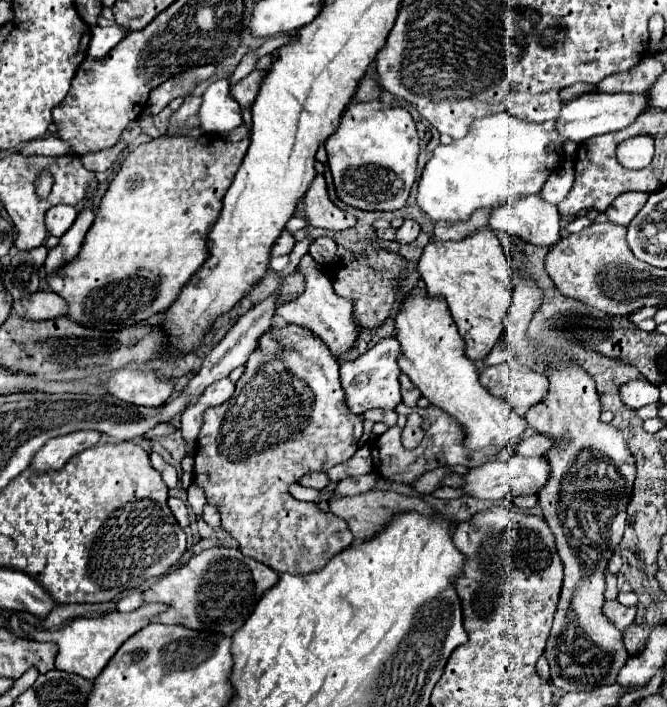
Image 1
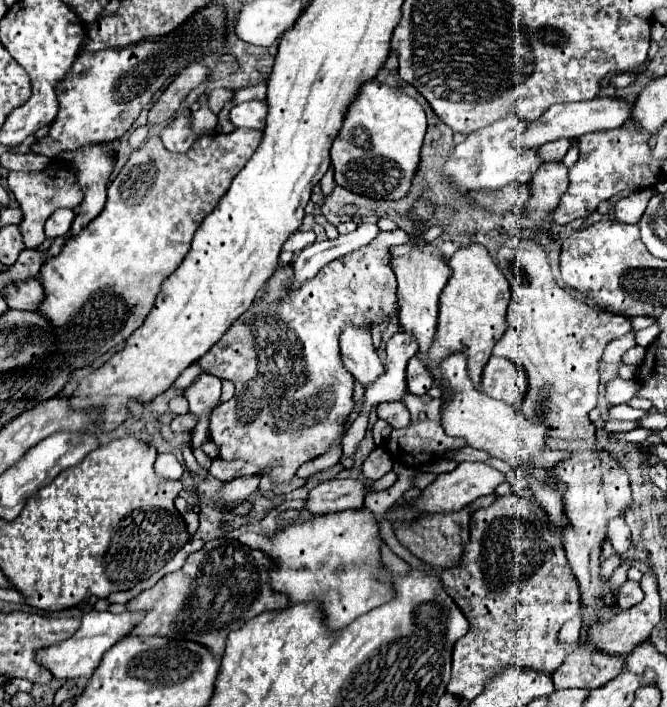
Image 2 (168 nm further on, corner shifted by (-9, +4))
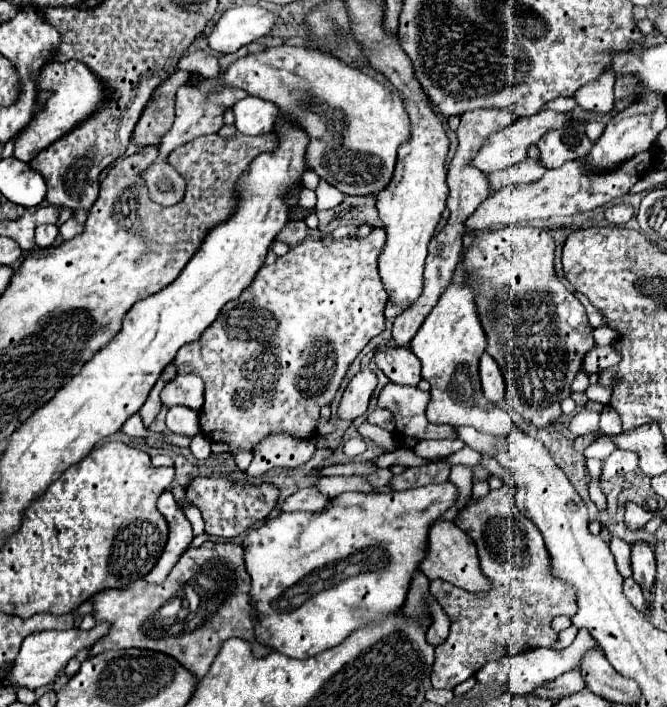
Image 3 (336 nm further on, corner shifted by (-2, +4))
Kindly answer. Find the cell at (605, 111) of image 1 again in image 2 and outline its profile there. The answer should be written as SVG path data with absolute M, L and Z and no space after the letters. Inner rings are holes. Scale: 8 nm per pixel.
M592 98L592 100L578 100L566 104L554 104L552 108L542 114L542 118L534 120L526 134L522 136L524 146L542 146L546 142L554 142L558 138L580 138L582 134L590 134L596 130L610 130L622 126L632 114L632 102L624 98Z

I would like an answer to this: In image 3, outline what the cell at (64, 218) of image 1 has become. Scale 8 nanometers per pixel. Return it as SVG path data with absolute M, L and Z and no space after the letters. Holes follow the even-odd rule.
M47 224L47 226L39 226L35 230L35 242L39 248L49 248L55 244L57 238L57 226L55 224Z

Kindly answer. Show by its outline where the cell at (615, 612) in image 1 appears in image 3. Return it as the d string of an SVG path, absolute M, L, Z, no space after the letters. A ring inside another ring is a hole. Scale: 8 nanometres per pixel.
M627 578L625 580L625 596L627 596L627 600L637 608L637 610L641 610L641 612L645 612L649 606L647 606L647 600L645 600L645 596L643 596L643 590L641 590L641 586L633 580L633 578Z

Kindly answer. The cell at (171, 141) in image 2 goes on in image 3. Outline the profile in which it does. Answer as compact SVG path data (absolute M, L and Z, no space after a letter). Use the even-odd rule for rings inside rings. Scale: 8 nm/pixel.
M223 70L219 72L217 78L203 78L199 74L193 74L189 78L187 84L183 84L179 90L177 90L177 114L175 114L175 124L173 128L163 136L163 142L161 142L161 150L159 150L159 156L157 156L157 162L153 162L147 170L143 170L141 178L149 190L149 198L161 206L173 206L177 204L179 200L183 200L185 196L185 182L181 178L177 178L177 170L175 170L167 161L171 150L175 150L177 146L181 146L183 142L189 142L197 136L203 136L203 134L215 134L225 122L223 122L223 114L225 110L233 108L233 104L237 104L241 98L245 98L247 92L241 90L241 88L235 88L235 86L225 86L223 84ZM159 180L171 180L173 182L173 190L171 192L159 192L157 190L157 182Z

